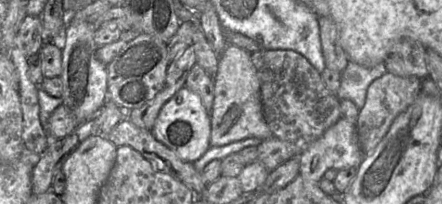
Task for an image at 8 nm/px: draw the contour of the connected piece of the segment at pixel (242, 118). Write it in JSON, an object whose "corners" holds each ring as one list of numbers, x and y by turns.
{"corners":[[229,44,219,58,214,78,214,103,210,112,210,147,223,146,245,138,268,139,273,135,262,109,260,80,251,52]]}

